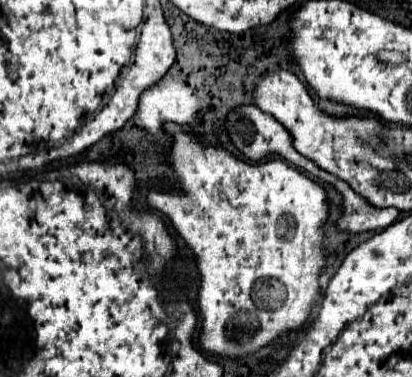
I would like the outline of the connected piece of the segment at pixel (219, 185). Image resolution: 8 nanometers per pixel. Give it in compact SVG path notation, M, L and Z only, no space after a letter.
M166 124L166 130L174 140L168 160L182 192L152 190L148 204L162 210L172 220L176 232L188 242L198 258L198 270L202 276L198 294L202 348L224 356L248 354L260 350L278 336L298 330L320 296L318 276L326 262L326 252L322 250L322 226L328 218L324 188L280 158L258 164L242 162L220 146L206 146L200 138L190 136L186 126Z

